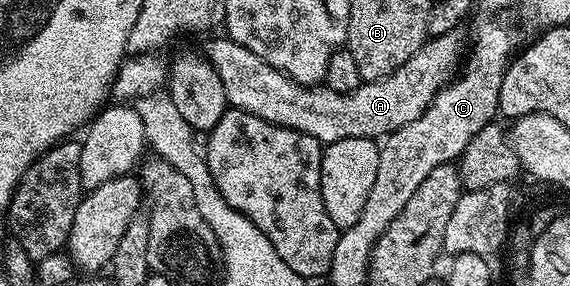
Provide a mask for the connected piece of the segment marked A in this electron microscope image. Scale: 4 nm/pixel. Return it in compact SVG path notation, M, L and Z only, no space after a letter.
M460 29L447 32L438 38L429 38L421 50L407 60L391 76L383 76L378 82L362 81L358 90L340 94L328 85L301 86L292 82L286 74L271 68L255 52L235 44L227 36L213 38L203 50L204 57L219 72L225 95L234 110L246 110L251 116L259 116L271 124L286 126L303 132L315 141L328 144L344 138L384 139L399 128L411 124L435 100L437 93L453 81L467 50L467 38Z

